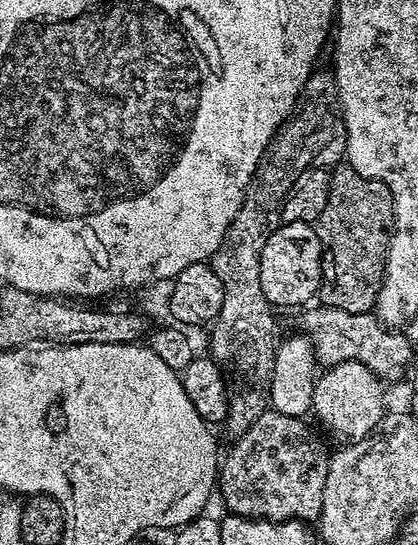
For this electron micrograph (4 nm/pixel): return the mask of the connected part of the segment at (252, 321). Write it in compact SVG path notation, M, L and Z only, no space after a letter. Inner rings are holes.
M313 70L295 107L289 110L284 124L273 134L264 154L259 156L256 171L244 188L242 205L230 221L222 245L218 245L210 260L214 273L218 273L218 281L222 281L224 294L222 309L210 324L210 355L234 388L228 397L226 420L226 427L232 430L233 436L250 429L250 425L254 425L254 421L270 407L270 381L278 346L277 312L272 303L266 301L266 293L262 293L262 249L266 249L270 233L274 233L282 222L280 211L284 198L297 177L313 169L335 168L346 155L346 125L340 114L336 77L320 70Z

